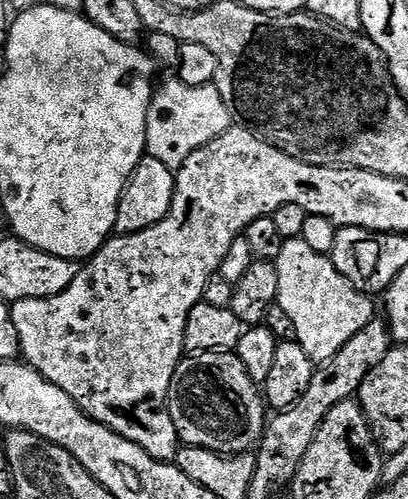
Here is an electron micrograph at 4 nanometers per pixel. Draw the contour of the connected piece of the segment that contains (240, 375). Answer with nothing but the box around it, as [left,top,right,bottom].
[167,352,269,456]

